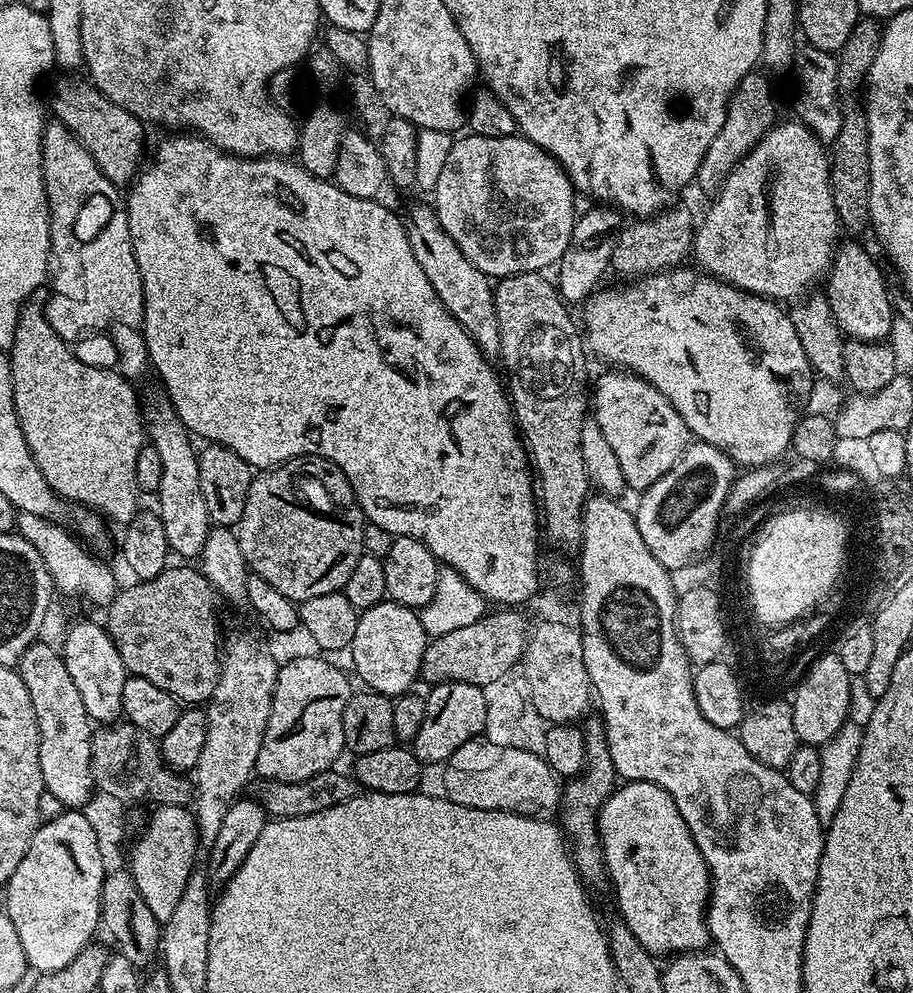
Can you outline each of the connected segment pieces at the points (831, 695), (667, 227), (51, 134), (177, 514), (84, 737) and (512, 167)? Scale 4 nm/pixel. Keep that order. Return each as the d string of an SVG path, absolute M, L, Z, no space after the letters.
M834 655L818 658L795 685L796 693L790 696L792 713L794 714L794 730L800 744L821 746L832 740L838 730L849 721L851 676L846 666Z
M680 207L665 208L655 216L633 219L629 228L628 225L621 227L612 255L611 271L616 271L620 276L628 276L624 278L643 278L683 265L684 255L687 257L692 250L697 221L692 220L690 209Z
M52 122L44 129L44 185L48 195L48 217L53 237L68 236L84 203L91 196L112 196L118 192L117 185L111 184L98 170L98 162L84 149L84 145L73 136L65 124Z
M167 402L147 405L146 436L162 457L162 482L158 499L158 511L162 518L162 526L166 529L166 542L173 553L180 556L199 557L206 546L206 538L210 531L210 521L206 510L206 498L202 498L202 482L198 482L197 445L190 435L188 427L178 418L178 414Z
M43 642L31 644L24 651L18 671L26 686L26 694L30 694L38 722L38 762L42 766L44 790L54 794L65 809L83 809L83 804L94 793L91 762L94 724L86 714L86 706L82 706L74 678L70 678L70 670L66 670L63 655Z
M522 134L506 138L467 135L453 143L434 189L434 207L438 222L442 222L442 230L458 242L462 254L466 254L466 258L470 258L470 262L489 278L540 272L548 270L544 268L551 264L552 267L559 265L562 254L566 254L566 246L570 246L570 234L578 215L578 193L572 187L567 170Z

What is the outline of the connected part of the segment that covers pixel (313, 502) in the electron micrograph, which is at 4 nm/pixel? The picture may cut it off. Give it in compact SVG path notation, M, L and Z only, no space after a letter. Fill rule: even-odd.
M306 456L261 471L246 494L246 510L235 525L242 558L255 575L266 578L278 594L293 602L318 598L318 594L338 592L346 586L346 578L354 571L360 556L365 555L363 530L366 521L354 490L334 462L320 456Z

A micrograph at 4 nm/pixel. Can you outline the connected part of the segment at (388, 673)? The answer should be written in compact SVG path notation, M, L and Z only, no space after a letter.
M387 598L379 604L363 609L358 615L358 630L354 630L350 649L352 664L364 683L361 685L389 698L404 695L420 676L422 658L429 639L419 615L413 609Z

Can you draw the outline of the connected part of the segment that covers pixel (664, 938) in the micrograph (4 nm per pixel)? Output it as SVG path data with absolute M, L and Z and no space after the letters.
M641 780L624 782L600 807L598 823L600 844L604 848L604 866L608 869L611 887L616 887L616 904L620 907L617 908L618 915L634 932L634 937L656 958L667 957L671 952L677 954L703 949L703 944L707 945L710 940L706 923L710 877L682 814L678 814L678 806L674 806L674 798L670 798L670 794L657 784Z

